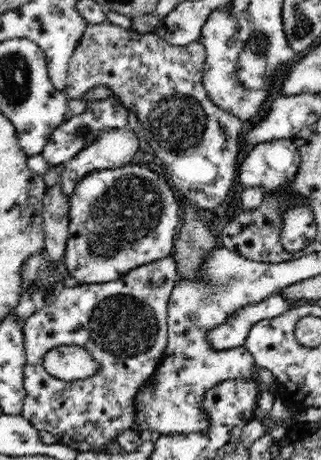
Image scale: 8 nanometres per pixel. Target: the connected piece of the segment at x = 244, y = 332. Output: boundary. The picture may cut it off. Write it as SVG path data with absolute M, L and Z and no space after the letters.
M277 293L261 302L246 304L231 314L225 324L207 332L207 343L215 351L244 346L251 328L257 322L283 315L291 308L290 303L292 305L293 301L285 300Z

